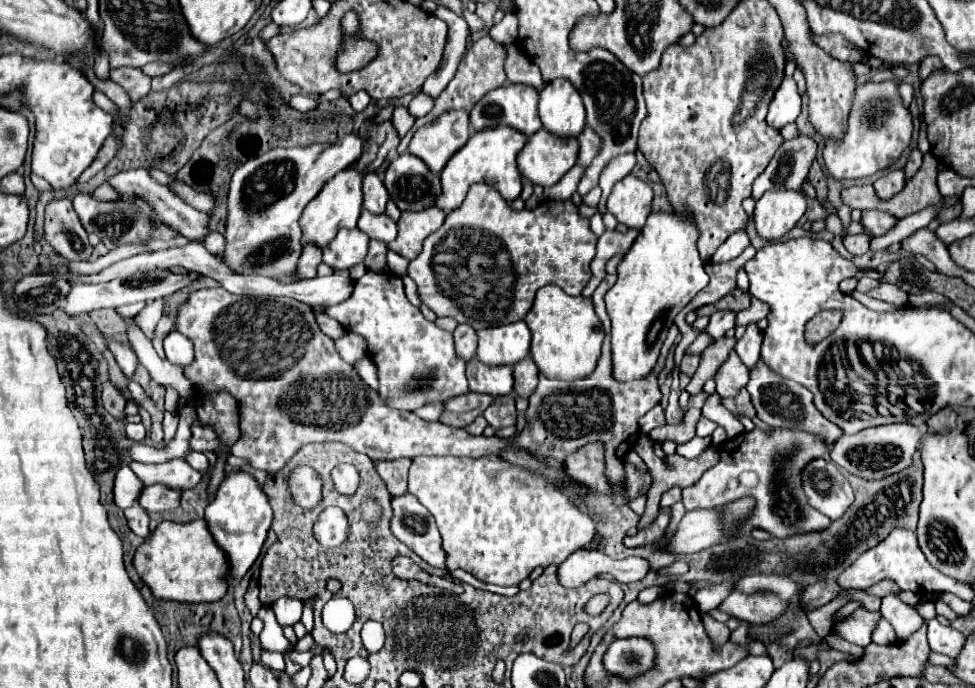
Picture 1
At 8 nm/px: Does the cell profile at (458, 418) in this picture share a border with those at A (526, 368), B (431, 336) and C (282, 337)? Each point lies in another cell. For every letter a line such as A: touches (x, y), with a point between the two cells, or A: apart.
A: apart
B: touches (455, 396)
C: touches (451, 425)

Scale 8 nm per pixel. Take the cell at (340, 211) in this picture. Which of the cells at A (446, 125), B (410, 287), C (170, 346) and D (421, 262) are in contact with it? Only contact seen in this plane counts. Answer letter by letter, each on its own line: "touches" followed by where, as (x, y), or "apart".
A: apart
B: apart
C: apart
D: apart

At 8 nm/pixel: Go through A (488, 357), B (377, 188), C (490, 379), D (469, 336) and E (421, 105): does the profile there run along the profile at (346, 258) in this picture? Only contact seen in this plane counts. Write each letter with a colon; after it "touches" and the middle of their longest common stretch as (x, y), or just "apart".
A: apart
B: apart
C: apart
D: apart
E: apart

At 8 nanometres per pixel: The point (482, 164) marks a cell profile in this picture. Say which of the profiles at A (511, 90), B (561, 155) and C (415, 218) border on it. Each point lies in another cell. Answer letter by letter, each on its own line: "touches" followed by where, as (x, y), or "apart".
A: touches (505, 125)
B: touches (517, 162)
C: touches (440, 208)

